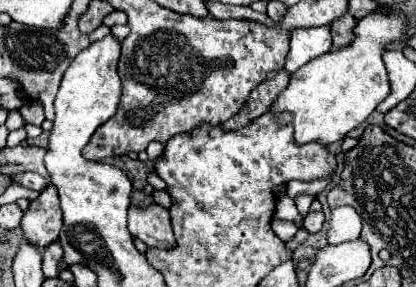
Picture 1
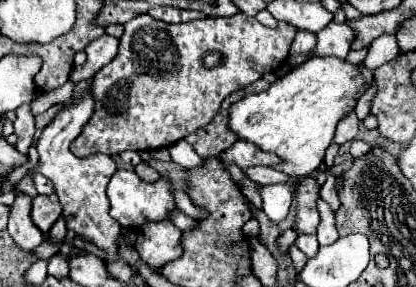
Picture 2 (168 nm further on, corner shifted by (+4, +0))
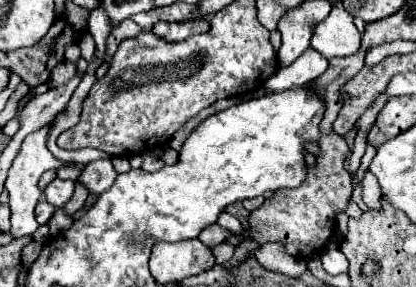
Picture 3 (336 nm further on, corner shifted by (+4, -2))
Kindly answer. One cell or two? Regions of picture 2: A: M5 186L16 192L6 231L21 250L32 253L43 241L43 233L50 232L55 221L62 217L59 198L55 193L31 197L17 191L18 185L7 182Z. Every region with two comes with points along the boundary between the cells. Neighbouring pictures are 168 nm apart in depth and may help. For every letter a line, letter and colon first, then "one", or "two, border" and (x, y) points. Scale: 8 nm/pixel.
A: two, border (33, 197), (30, 215), (32, 221), (42, 233)

